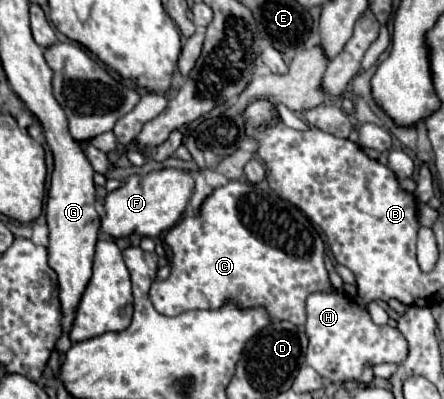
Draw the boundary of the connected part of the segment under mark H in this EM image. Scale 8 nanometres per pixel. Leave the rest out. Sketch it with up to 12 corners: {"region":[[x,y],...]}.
{"region":[[340,291],[306,299],[306,363],[360,379],[402,363],[406,339]]}

